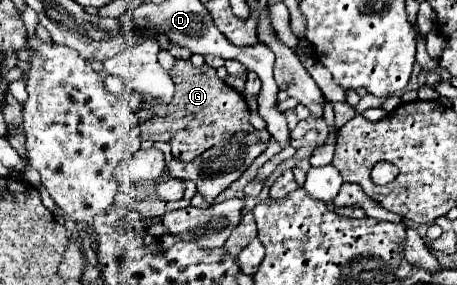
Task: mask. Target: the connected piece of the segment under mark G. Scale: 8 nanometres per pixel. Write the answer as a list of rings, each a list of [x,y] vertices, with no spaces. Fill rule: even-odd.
[[[176,59],[170,69],[170,77],[176,85],[172,105],[154,97],[144,97],[140,111],[152,111],[152,119],[140,119],[144,141],[166,141],[172,147],[172,155],[180,161],[192,161],[206,149],[222,139],[230,139],[234,133],[252,133],[254,127],[248,121],[248,105],[242,93],[228,87],[210,65],[194,67],[192,61]]]

